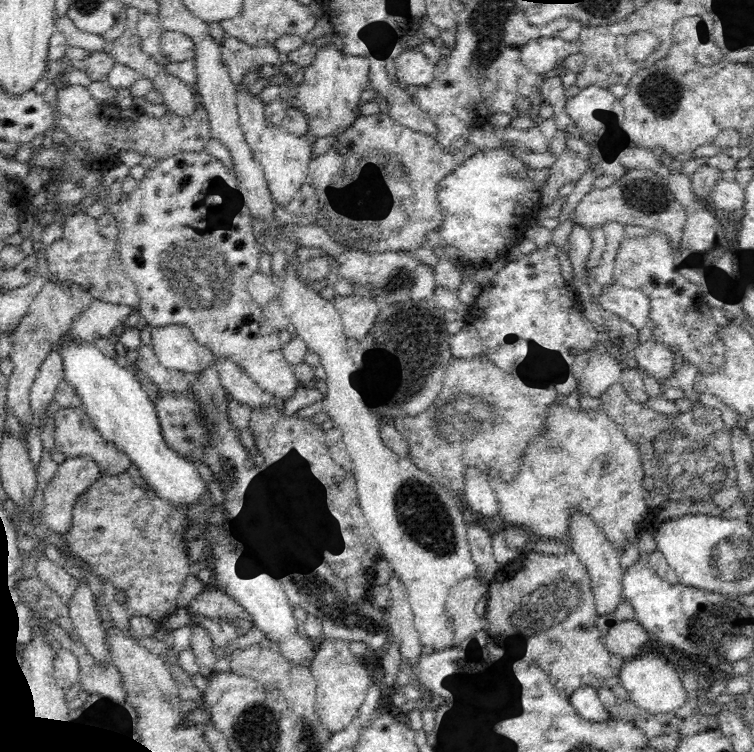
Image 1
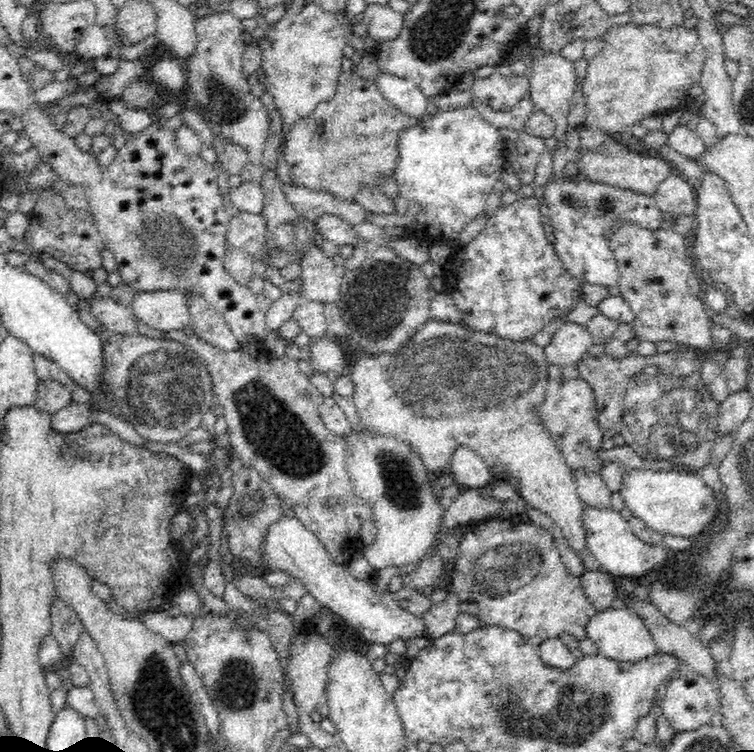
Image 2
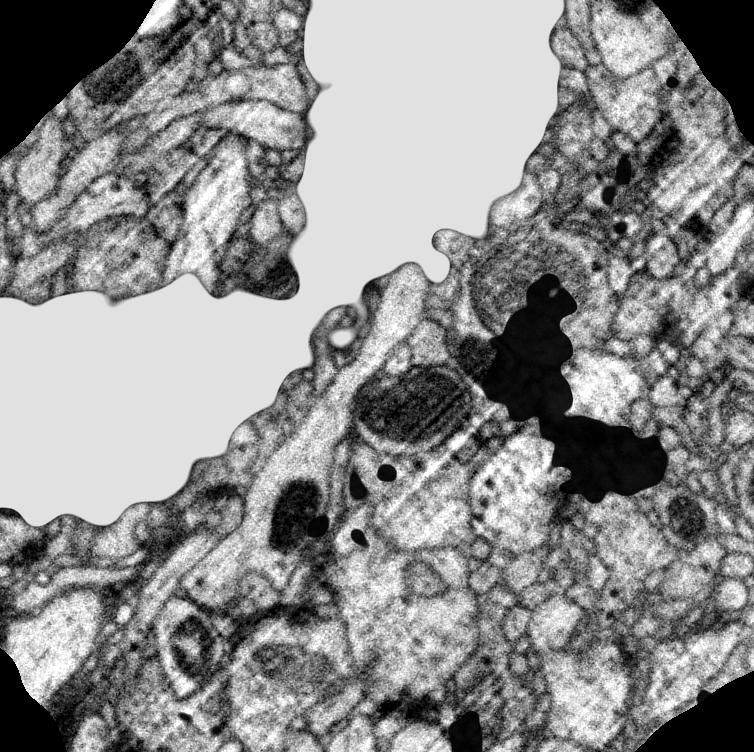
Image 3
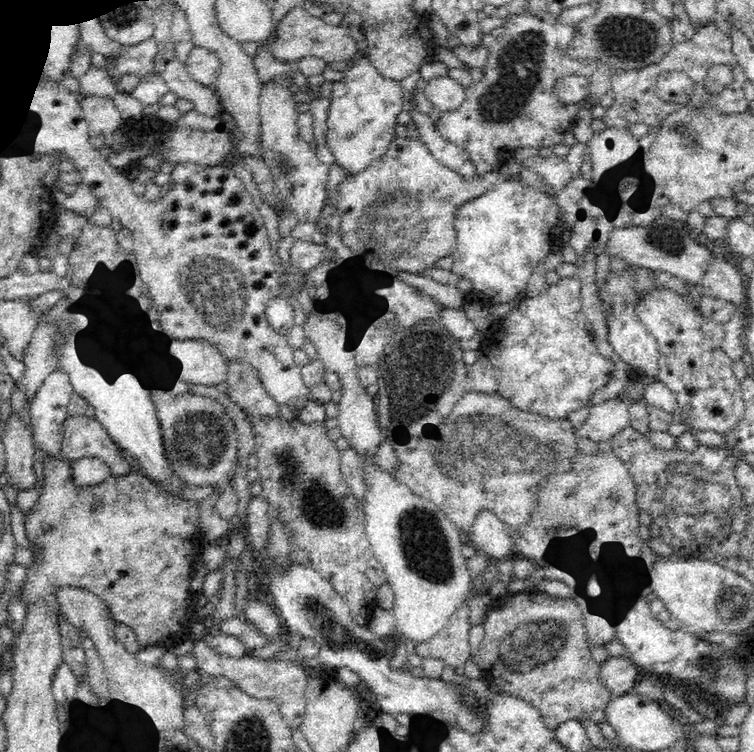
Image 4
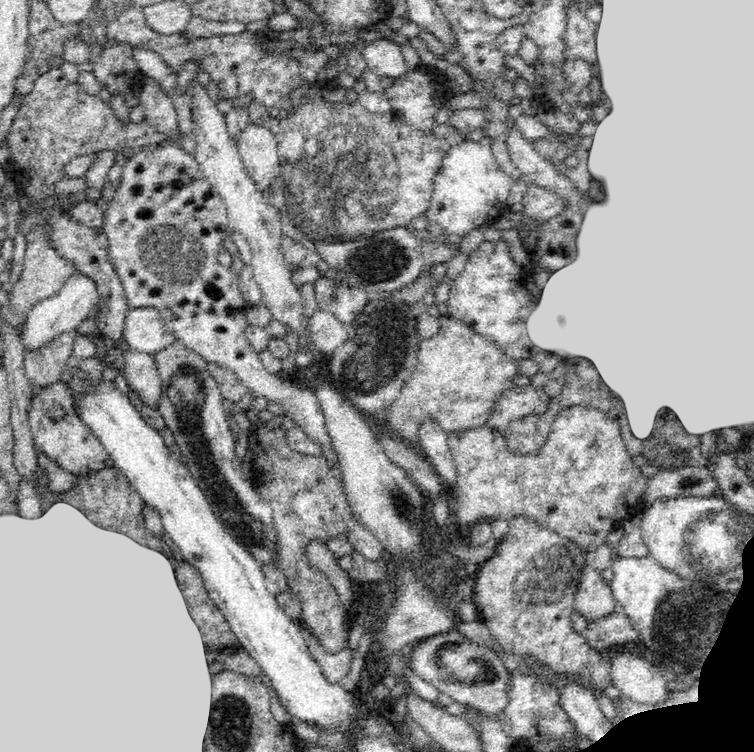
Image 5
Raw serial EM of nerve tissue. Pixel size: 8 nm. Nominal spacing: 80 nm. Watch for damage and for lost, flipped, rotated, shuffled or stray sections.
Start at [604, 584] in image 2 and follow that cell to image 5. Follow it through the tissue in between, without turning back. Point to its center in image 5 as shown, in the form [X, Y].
[615, 629]

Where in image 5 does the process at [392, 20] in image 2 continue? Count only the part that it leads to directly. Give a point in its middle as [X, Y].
[384, 57]

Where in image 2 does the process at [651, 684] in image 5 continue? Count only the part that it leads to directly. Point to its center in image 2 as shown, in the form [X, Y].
[620, 636]

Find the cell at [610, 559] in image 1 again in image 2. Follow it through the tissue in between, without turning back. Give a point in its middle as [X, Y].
[449, 388]

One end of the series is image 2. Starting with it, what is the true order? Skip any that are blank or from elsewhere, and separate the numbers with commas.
2, 4, 1, 3, 5

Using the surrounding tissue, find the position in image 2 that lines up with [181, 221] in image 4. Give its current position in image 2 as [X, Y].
[130, 175]

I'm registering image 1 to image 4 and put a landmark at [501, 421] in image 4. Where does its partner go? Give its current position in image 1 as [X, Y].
[491, 388]

